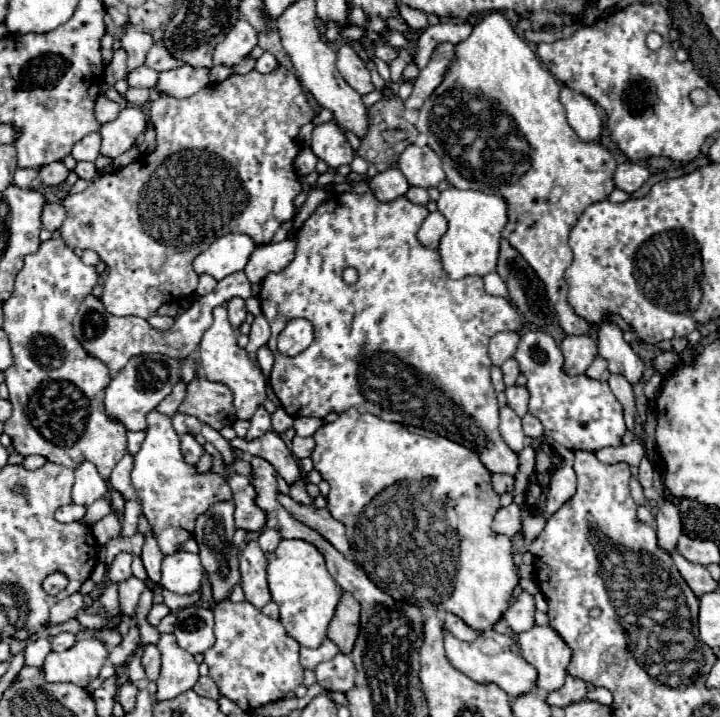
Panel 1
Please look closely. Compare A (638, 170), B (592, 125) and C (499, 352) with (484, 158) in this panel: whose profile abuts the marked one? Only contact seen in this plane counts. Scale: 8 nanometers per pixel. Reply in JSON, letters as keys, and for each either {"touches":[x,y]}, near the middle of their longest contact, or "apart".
{"A":{"touches":[612,176]},"B":{"touches":[569,123]},"C":"apart"}

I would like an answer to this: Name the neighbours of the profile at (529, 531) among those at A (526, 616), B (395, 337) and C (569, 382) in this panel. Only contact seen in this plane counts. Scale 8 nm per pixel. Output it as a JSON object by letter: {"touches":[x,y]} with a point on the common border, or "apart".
{"A":"apart","B":{"touches":[516,465]},"C":{"touches":[559,443]}}

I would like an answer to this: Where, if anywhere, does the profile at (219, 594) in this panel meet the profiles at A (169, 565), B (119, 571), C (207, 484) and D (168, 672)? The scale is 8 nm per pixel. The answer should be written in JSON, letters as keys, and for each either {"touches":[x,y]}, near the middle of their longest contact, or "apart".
{"A":{"touches":[200,564]},"B":"apart","C":{"touches":[205,511]},"D":"apart"}

